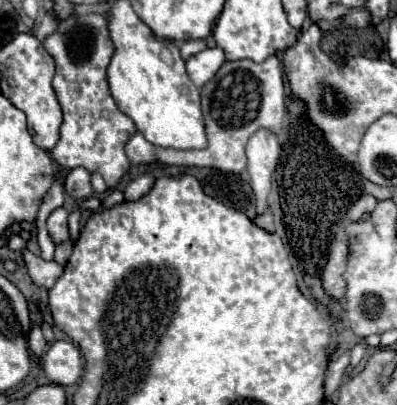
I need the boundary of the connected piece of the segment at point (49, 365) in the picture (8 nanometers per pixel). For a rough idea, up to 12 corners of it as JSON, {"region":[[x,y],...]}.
{"region":[[53,341],[43,359],[49,381],[81,379],[81,353],[71,341]]}

